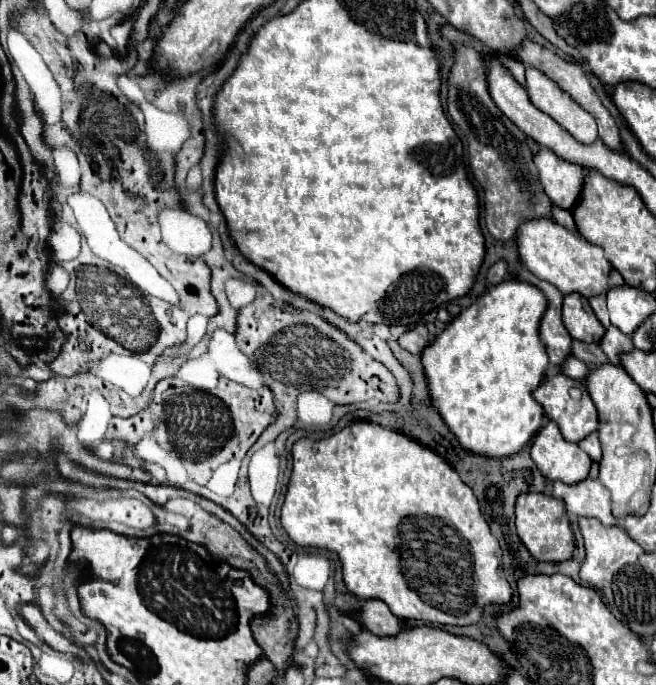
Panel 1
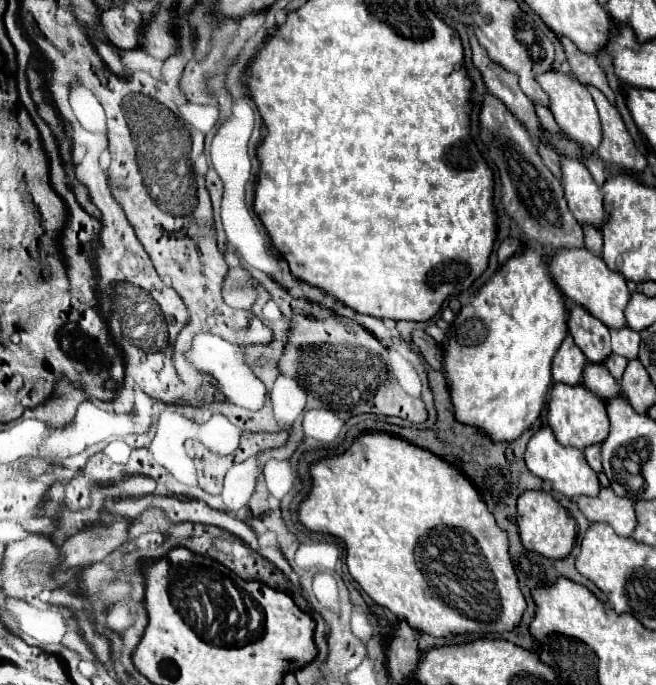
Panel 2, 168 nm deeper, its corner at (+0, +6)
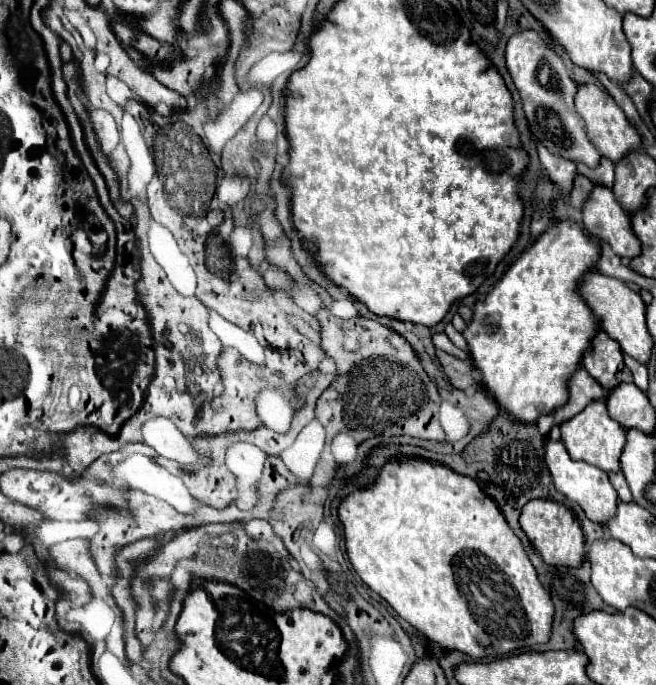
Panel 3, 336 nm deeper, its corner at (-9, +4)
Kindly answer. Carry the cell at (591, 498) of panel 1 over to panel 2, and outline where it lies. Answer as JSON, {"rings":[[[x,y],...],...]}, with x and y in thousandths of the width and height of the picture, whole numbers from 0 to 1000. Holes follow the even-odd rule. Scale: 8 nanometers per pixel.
{"rings":[[[915,712],[912,724],[881,724],[875,736],[899,762],[927,762],[939,780],[963,782],[963,774],[970,768],[963,730],[939,724],[930,712]]]}

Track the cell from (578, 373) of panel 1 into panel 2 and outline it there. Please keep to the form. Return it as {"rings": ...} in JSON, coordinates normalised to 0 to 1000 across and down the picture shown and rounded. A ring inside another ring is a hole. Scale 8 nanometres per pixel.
{"rings":[[[896,528],[890,534],[890,549],[887,549],[887,561],[905,572],[912,581],[924,584],[933,581],[939,575],[948,575],[942,558],[930,549],[930,543],[921,537],[921,531],[902,531]]]}

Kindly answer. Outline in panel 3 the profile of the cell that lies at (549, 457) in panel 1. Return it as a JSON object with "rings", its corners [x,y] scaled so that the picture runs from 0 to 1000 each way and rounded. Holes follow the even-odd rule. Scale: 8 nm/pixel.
{"rings":[[[834,642],[831,648],[831,674],[840,686],[843,707],[849,718],[855,718],[861,727],[873,730],[886,739],[886,745],[895,750],[895,756],[913,768],[922,768],[928,756],[941,747],[941,718],[928,704],[928,695],[919,686],[910,686],[910,680],[898,680],[898,674],[880,674],[870,672],[855,642]]]}

